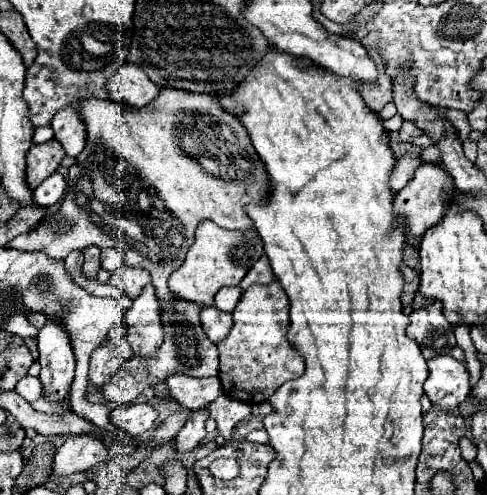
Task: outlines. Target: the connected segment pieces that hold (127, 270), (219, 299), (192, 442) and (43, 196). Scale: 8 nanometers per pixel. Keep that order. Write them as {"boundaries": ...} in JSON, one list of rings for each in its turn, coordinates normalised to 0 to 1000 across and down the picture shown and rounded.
{"boundaries":[[[[251,535],[234,552],[226,552],[226,576],[242,580],[267,604],[275,604],[292,588],[292,580],[300,580],[304,572],[312,572],[312,560],[304,556],[304,547],[283,543],[283,539]]],[[[460,580],[460,584],[452,584],[448,592],[444,592],[444,604],[439,604],[439,616],[448,620],[448,624],[456,624],[456,628],[480,628],[480,620],[485,620],[485,612],[489,612],[489,604],[493,604],[497,596],[497,584],[493,580]]],[[[411,826],[407,834],[394,838],[394,846],[374,863],[374,871],[361,879],[357,887],[357,903],[366,911],[394,911],[398,903],[407,903],[407,895],[419,887],[423,867],[419,855],[427,846],[427,830]]],[[[115,345],[111,354],[103,354],[99,362],[90,362],[74,382],[70,382],[70,402],[78,414],[86,418],[103,418],[127,406],[136,386],[136,366],[131,358]]]]}

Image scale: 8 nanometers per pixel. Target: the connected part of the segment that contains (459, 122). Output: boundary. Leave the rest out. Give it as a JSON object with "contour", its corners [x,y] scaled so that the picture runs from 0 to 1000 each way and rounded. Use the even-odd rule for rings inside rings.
{"contour":[[[908,218],[912,236],[924,244],[924,248],[943,265],[943,277],[947,287],[953,287],[963,279],[967,261],[961,248],[959,230],[949,224],[924,218]]]}

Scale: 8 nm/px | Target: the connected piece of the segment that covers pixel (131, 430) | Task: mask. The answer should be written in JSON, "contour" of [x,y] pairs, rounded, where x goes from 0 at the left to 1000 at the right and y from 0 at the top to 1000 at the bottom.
{"contour":[[[246,818],[226,834],[226,851],[259,879],[300,879],[324,855],[324,834],[308,818]]]}

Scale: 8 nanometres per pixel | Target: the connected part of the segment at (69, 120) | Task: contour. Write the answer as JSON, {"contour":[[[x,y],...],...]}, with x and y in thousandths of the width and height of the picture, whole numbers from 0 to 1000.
{"contour":[[[140,212],[136,220],[119,224],[107,240],[111,277],[127,289],[136,313],[156,317],[177,293],[177,257],[168,253],[164,228],[156,212]]]}

